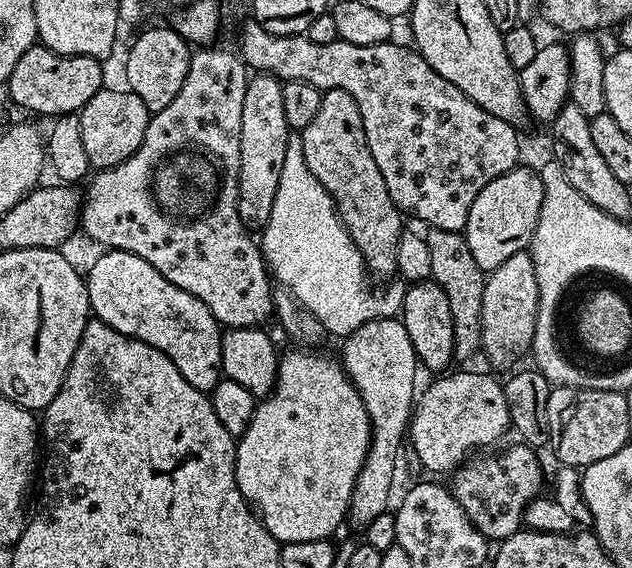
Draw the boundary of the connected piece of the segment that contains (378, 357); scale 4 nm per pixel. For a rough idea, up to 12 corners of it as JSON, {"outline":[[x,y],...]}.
{"outline":[[401,317],[341,339],[370,421],[349,525],[387,513],[420,363]]}

